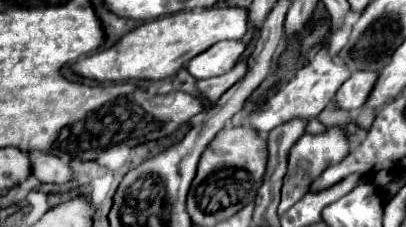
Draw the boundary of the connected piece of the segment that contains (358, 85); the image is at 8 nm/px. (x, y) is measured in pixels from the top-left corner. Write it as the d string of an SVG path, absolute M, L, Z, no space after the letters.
M356 71L336 93L336 103L342 109L360 109L378 81L378 71Z

